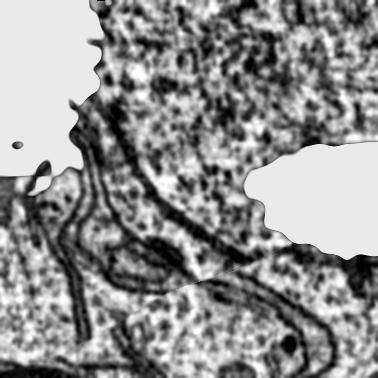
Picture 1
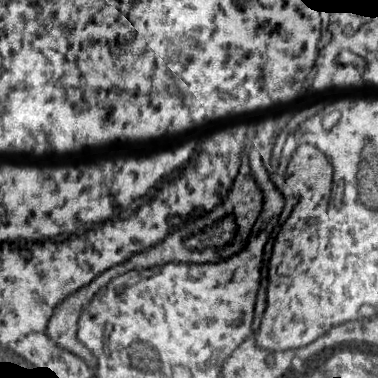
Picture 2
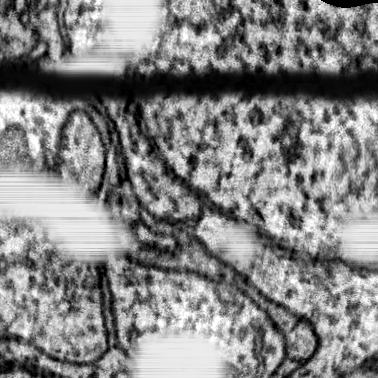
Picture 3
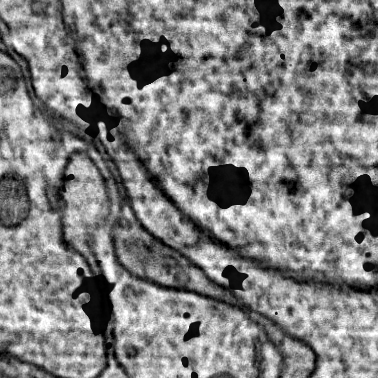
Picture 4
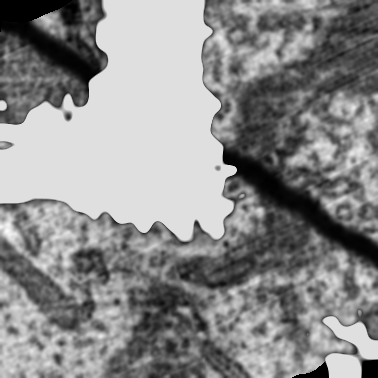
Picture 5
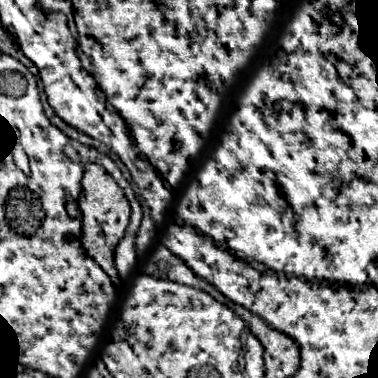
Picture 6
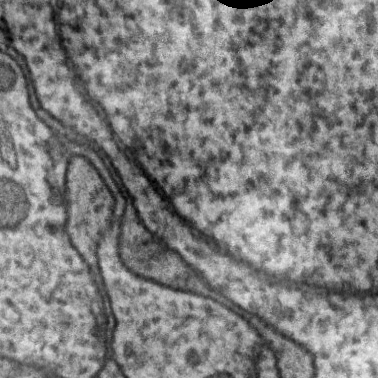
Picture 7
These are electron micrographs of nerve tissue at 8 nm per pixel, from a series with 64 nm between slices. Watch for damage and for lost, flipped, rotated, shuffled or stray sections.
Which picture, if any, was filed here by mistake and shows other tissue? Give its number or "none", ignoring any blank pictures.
5

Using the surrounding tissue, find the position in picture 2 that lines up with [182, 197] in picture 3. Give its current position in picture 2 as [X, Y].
[182, 190]

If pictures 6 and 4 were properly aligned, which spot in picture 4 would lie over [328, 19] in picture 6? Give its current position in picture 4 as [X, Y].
[357, 36]

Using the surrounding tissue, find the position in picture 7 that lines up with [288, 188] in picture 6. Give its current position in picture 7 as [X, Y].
[301, 195]

